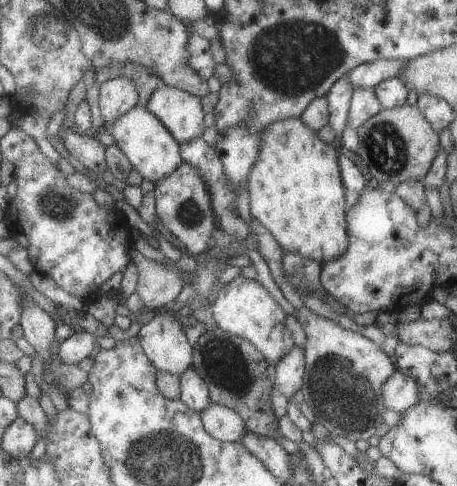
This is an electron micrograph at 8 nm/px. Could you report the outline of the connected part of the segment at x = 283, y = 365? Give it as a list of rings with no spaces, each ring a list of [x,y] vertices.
[[[295,347],[275,366],[275,389],[291,399],[295,392],[302,390],[307,374],[306,352],[304,347]]]

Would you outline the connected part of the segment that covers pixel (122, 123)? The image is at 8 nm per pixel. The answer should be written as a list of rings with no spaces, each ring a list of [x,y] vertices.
[[[141,102],[123,117],[118,118],[110,125],[106,124],[106,129],[113,136],[115,144],[119,145],[129,157],[139,174],[154,184],[162,178],[167,178],[185,161],[181,154],[180,142],[177,142],[172,131]]]

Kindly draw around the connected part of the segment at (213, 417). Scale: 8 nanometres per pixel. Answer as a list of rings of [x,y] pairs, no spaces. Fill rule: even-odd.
[[[212,402],[200,413],[208,433],[221,442],[239,442],[249,432],[244,418],[228,406]]]

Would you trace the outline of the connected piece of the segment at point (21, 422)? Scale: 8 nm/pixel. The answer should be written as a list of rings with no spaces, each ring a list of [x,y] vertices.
[[[19,416],[6,430],[1,448],[14,457],[26,457],[35,448],[37,440],[39,440],[39,435],[35,432],[35,428]]]

